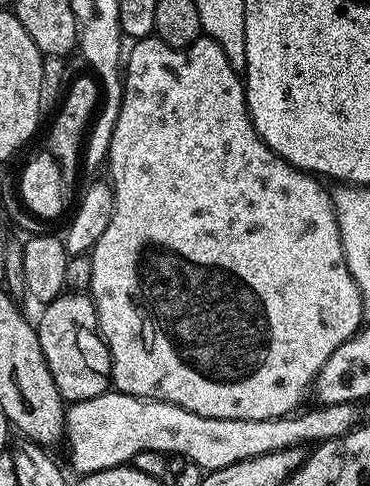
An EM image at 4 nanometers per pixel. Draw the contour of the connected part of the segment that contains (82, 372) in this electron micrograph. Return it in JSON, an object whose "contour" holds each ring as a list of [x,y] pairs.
{"contour":[[[63,292],[58,297],[53,298],[52,301],[45,303],[41,310],[42,315],[36,318],[40,348],[44,352],[44,360],[52,372],[52,380],[56,380],[56,388],[60,392],[62,399],[67,403],[83,402],[84,400],[92,400],[92,396],[100,396],[107,393],[112,386],[112,368],[94,366],[92,360],[88,358],[90,354],[78,350],[80,334],[76,334],[76,330],[82,328],[82,292]]]}

